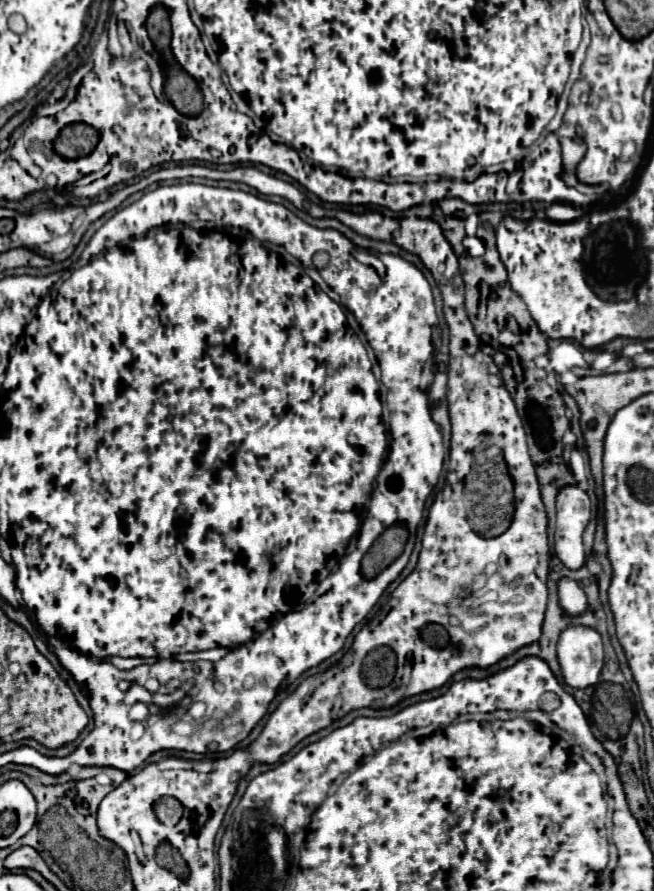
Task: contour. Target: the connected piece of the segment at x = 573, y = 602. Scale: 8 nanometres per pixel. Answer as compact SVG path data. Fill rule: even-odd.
M562 578L558 582L558 594L560 594L560 606L570 614L570 616L578 616L586 610L586 594L580 588L580 584L576 580L570 578Z

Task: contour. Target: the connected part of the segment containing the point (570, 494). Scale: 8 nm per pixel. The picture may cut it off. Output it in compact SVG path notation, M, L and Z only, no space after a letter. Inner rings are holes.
M566 486L556 498L558 522L556 522L556 556L570 568L578 570L584 566L582 532L590 520L590 498L578 486Z

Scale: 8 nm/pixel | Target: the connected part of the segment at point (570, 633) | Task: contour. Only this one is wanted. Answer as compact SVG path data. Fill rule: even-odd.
M583 625L565 629L559 640L557 659L568 686L588 688L598 684L605 663L600 634Z

